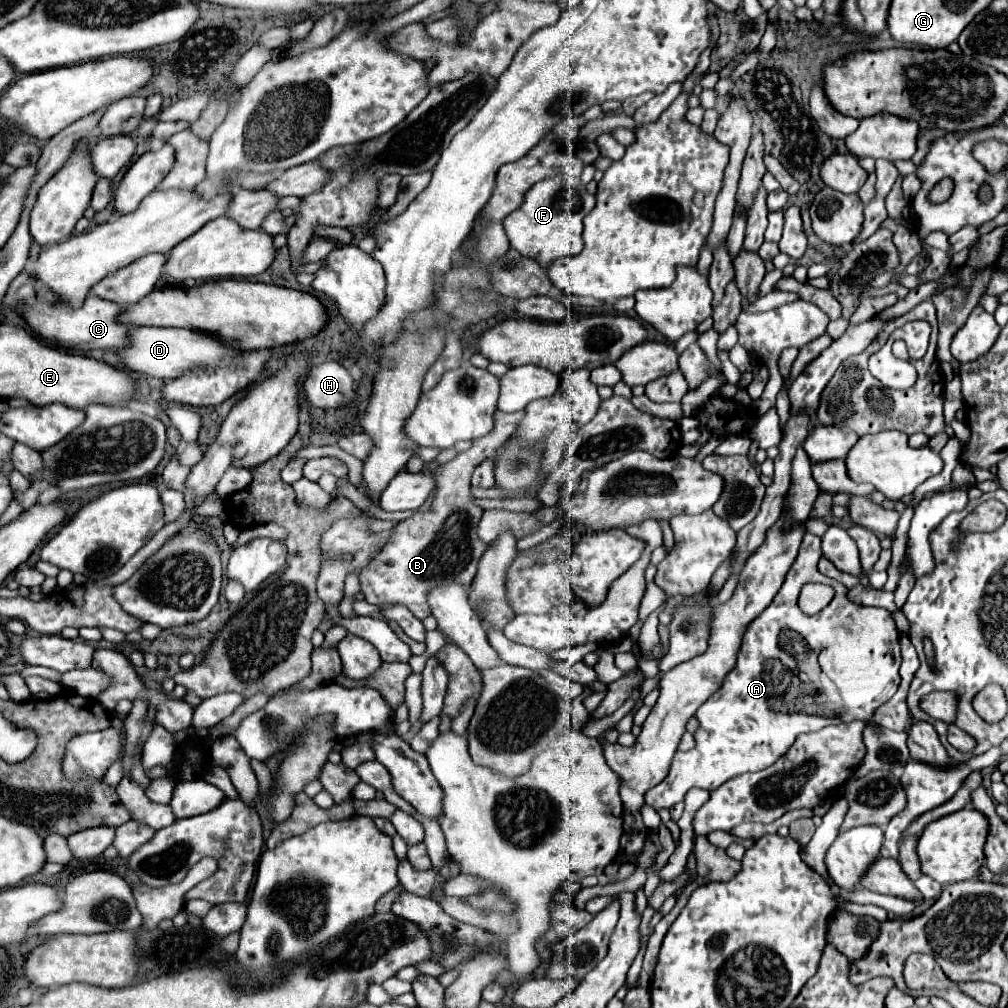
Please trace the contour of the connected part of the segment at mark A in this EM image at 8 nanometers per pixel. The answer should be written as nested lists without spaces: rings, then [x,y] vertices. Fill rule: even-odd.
[[[805,534],[803,544],[799,548],[799,554],[785,576],[785,582],[773,602],[751,622],[743,636],[743,644],[739,650],[739,658],[735,664],[735,670],[731,670],[723,682],[723,686],[711,694],[711,698],[699,706],[695,712],[699,720],[699,730],[695,732],[695,742],[697,746],[689,752],[677,752],[669,776],[651,788],[645,794],[645,800],[649,806],[655,810],[661,808],[671,808],[677,802],[683,802],[687,790],[691,788],[705,788],[705,790],[715,790],[723,782],[727,782],[733,776],[745,774],[745,772],[759,772],[775,764],[779,756],[787,752],[787,748],[795,742],[795,738],[801,732],[815,732],[821,730],[829,724],[839,724],[839,722],[851,722],[851,720],[869,720],[873,712],[885,704],[899,686],[899,666],[901,666],[901,648],[899,648],[899,630],[895,626],[895,620],[889,610],[885,608],[871,608],[871,606],[859,606],[847,598],[847,588],[841,586],[837,580],[825,578],[817,570],[817,562],[821,558],[821,538],[815,538],[813,534]],[[807,582],[821,582],[829,584],[835,590],[835,598],[825,606],[825,610],[809,616],[803,614],[797,606],[799,592],[803,584]],[[791,636],[799,636],[811,652],[817,654],[817,666],[821,674],[825,674],[837,688],[839,692],[839,708],[829,708],[829,700],[823,694],[821,680],[803,680],[807,678],[809,672],[803,674],[803,662],[797,660],[797,656],[791,654]]]

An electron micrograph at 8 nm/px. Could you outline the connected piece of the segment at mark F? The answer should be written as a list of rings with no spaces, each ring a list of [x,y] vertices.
[[[557,174],[555,178],[545,178],[533,184],[523,196],[523,204],[507,214],[503,220],[505,234],[511,246],[527,258],[535,258],[539,264],[547,266],[553,260],[583,250],[583,218],[595,206],[595,196],[587,192],[587,186],[581,178],[567,178]]]

